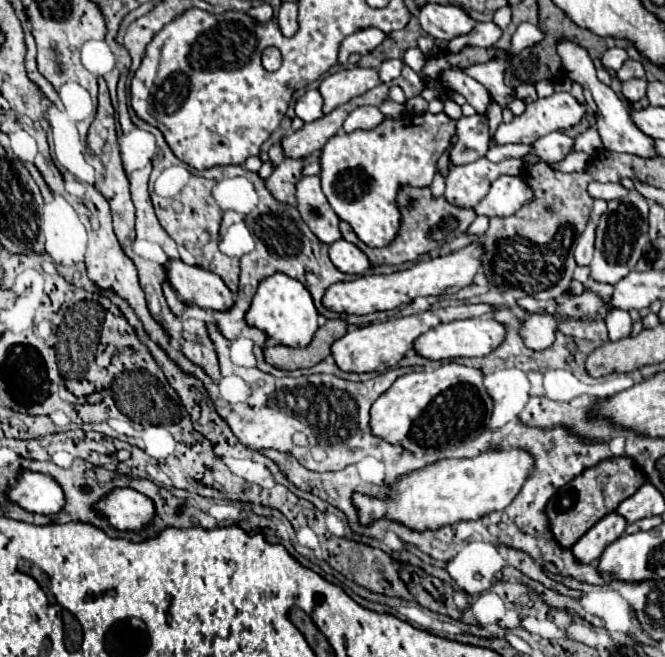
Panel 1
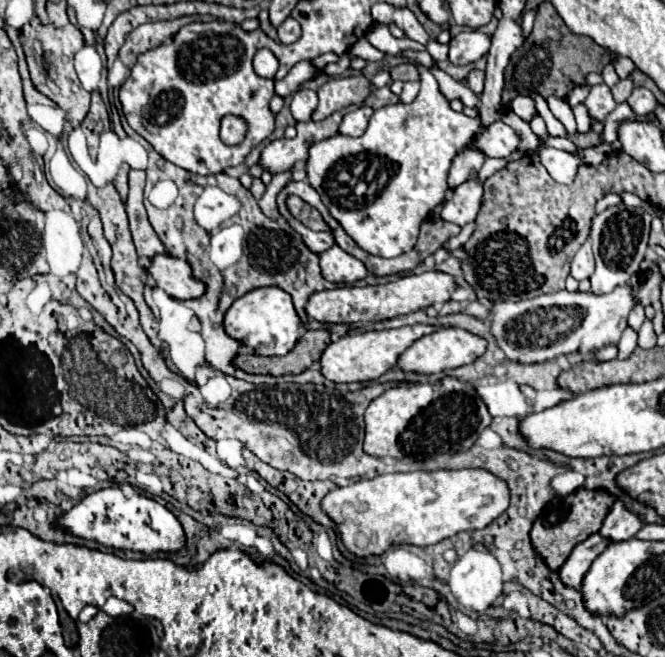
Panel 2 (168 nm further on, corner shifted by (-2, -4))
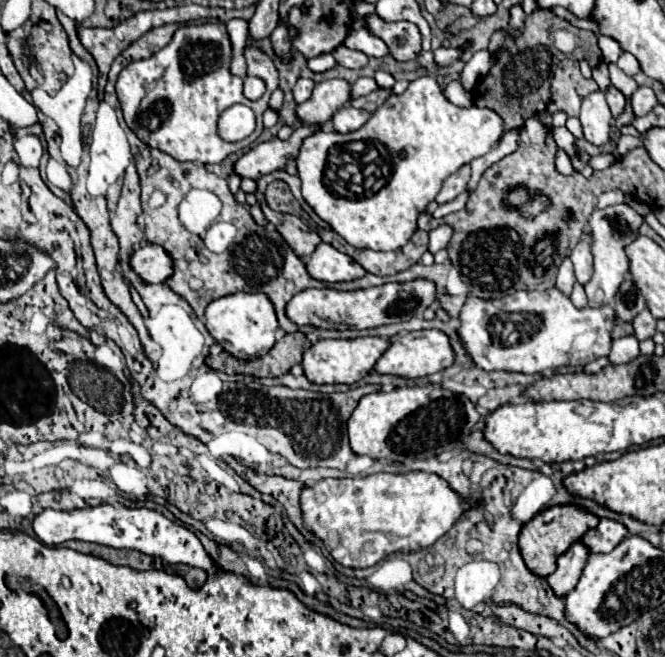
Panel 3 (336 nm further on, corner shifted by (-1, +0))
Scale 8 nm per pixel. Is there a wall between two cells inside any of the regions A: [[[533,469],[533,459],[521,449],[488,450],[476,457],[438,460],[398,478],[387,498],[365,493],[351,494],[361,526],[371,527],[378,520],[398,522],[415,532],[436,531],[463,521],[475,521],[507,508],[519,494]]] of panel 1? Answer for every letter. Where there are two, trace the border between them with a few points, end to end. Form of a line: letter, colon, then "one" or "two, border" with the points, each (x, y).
A: one

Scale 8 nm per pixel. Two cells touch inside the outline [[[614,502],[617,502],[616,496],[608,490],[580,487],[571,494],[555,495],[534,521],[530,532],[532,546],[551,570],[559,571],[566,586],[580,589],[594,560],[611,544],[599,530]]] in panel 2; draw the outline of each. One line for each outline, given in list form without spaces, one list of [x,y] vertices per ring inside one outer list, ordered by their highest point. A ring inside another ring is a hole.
[[[584,487],[577,488],[571,494],[555,495],[534,521],[530,532],[532,546],[551,570],[559,571],[573,548],[600,530],[614,502],[617,502],[616,496],[608,490],[587,490]]]
[[[600,531],[590,535],[584,542],[577,544],[564,565],[559,569],[562,582],[566,586],[580,589],[586,572],[590,570],[594,560],[606,550],[609,544],[611,544],[610,539],[602,536]]]

